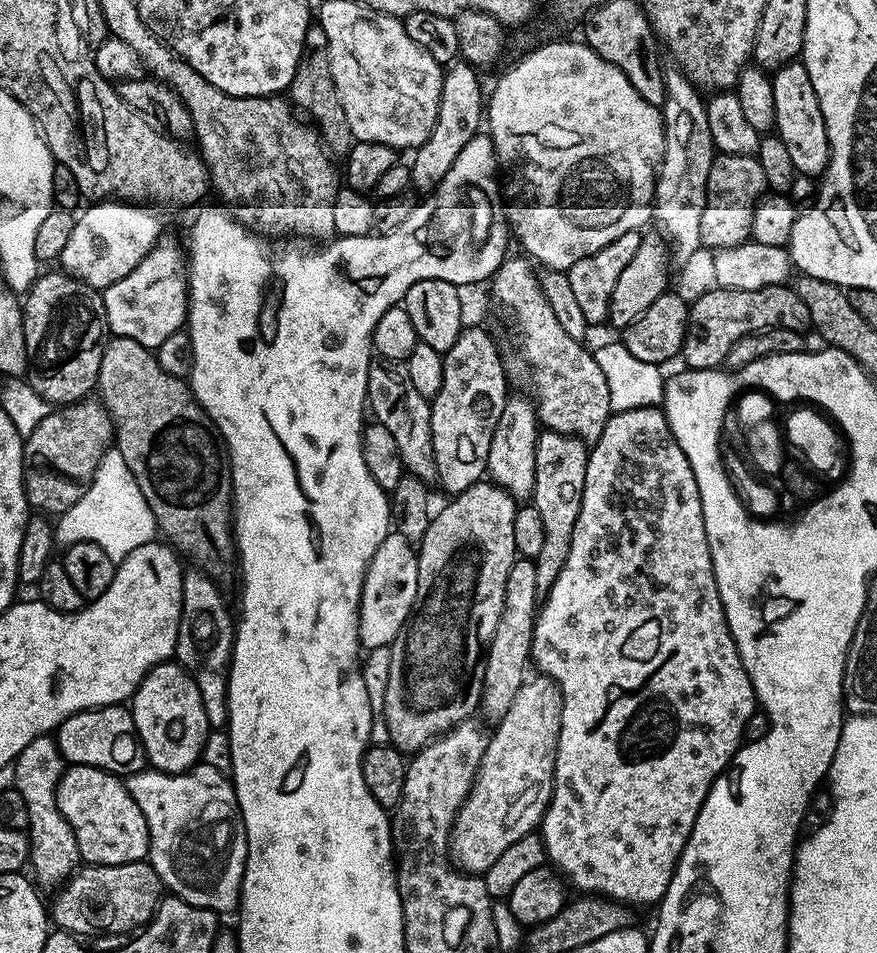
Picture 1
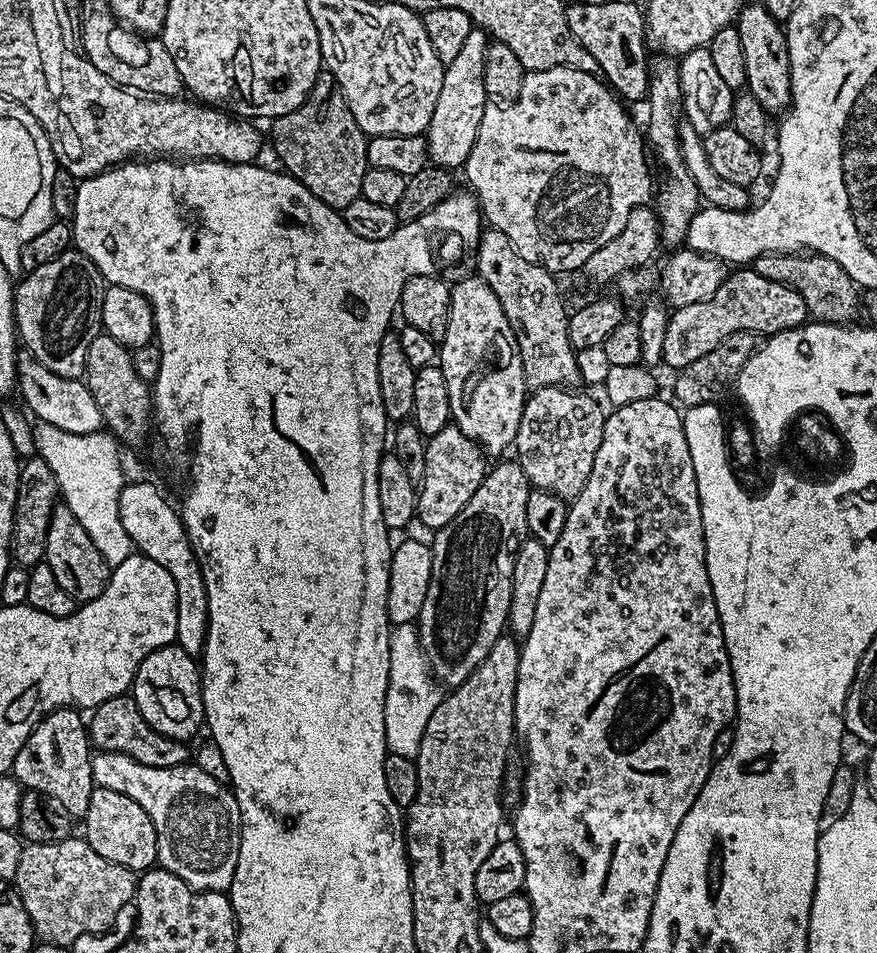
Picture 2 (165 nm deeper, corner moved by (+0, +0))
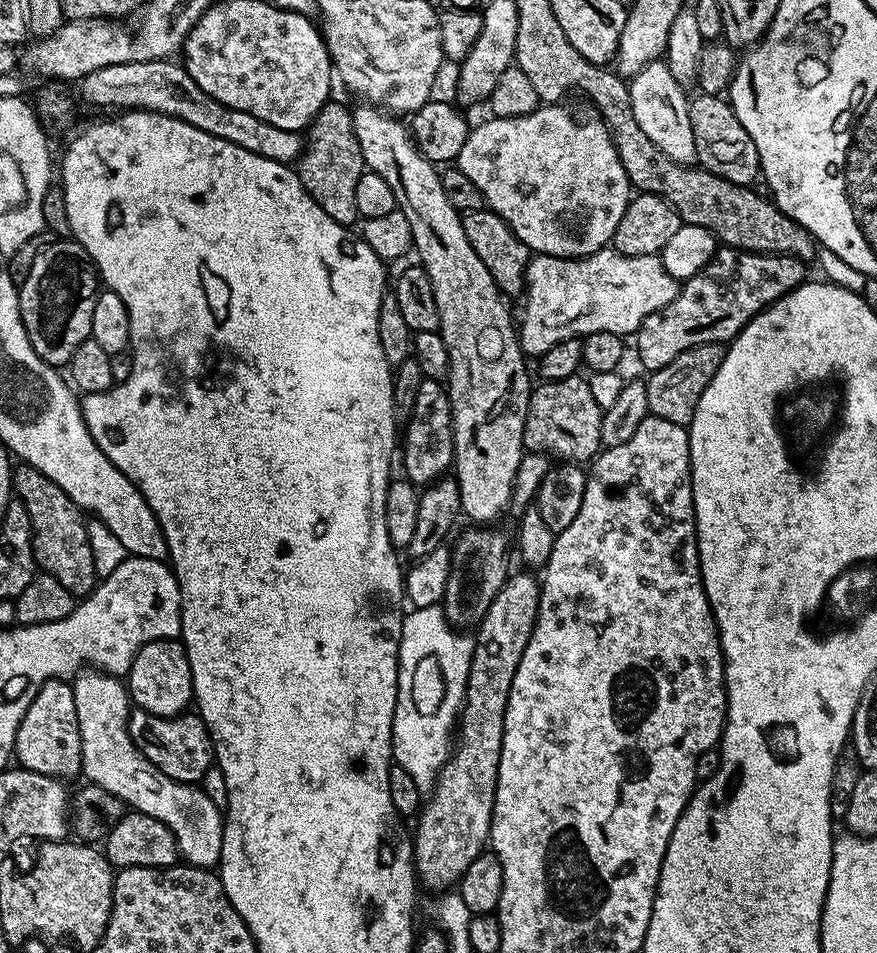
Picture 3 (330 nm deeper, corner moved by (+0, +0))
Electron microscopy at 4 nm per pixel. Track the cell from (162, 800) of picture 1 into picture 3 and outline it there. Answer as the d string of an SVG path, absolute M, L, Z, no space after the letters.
M88 670L77 675L71 681L72 695L70 707L74 718L78 722L80 731L80 762L79 767L84 768L87 783L102 786L102 790L110 790L129 809L150 814L150 818L158 818L164 824L170 822L168 828L174 828L176 845L180 856L194 868L215 869L220 862L222 854L222 834L224 822L218 822L222 815L221 809L210 806L210 798L204 792L198 794L198 786L194 784L179 784L177 780L166 778L162 770L158 770L134 746L128 733L128 714L130 711L130 697L125 681L119 676L110 676L107 672Z

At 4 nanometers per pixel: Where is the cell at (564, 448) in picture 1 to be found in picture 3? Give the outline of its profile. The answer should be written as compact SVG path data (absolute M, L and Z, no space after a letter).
M577 374L570 378L562 378L561 380L550 380L547 382L540 382L533 387L532 397L528 399L528 409L526 410L526 422L524 423L524 446L529 452L542 452L549 458L555 458L560 462L588 462L593 459L601 451L602 445L600 442L600 427L602 426L602 418L604 413L594 400L590 392L590 386L587 379L583 375Z

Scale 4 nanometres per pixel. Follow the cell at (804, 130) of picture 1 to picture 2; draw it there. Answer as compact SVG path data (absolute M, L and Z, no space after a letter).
M752 2L741 9L734 27L738 30L742 42L742 58L748 79L747 91L752 92L754 98L758 98L758 102L766 110L787 109L792 102L792 79L788 37L781 21L775 20L765 10L763 3Z

